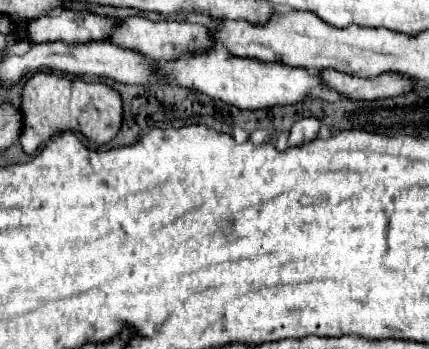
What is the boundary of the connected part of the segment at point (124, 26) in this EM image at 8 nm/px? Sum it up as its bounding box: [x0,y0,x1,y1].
[110,16,214,60]

